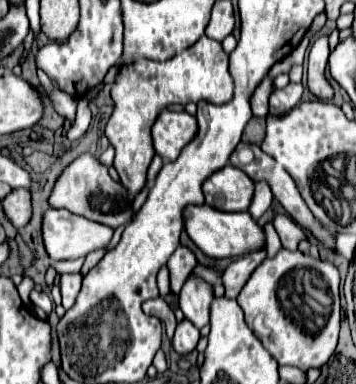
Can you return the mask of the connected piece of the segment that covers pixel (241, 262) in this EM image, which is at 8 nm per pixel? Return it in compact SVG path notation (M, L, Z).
M265 249L259 251L251 251L245 253L241 257L237 257L223 273L223 285L225 285L225 295L235 299L239 295L239 291L243 289L243 283L251 277L251 273L255 271L255 267L267 257Z

